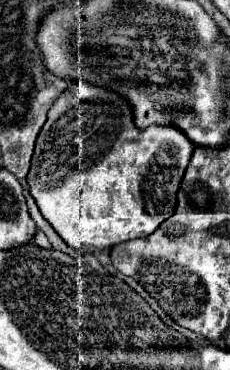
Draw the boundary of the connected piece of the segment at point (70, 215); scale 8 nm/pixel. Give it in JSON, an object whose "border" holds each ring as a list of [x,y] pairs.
{"border":[[[72,82],[54,100],[38,134],[28,186],[42,216],[68,246],[78,250],[78,244],[84,244],[104,250],[152,234],[174,212],[176,192],[192,152],[194,144],[178,126],[152,124],[150,128],[140,130],[134,124],[132,106],[118,92],[88,82]]]}

